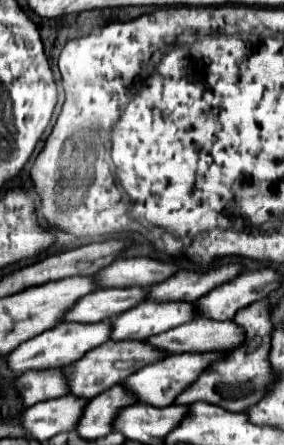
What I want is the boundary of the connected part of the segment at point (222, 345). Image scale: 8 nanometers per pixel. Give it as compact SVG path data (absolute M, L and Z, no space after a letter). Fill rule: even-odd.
M198 317L194 323L184 323L146 339L148 343L168 351L168 353L188 353L188 351L210 351L210 349L236 349L246 341L246 331L232 321L214 321Z

